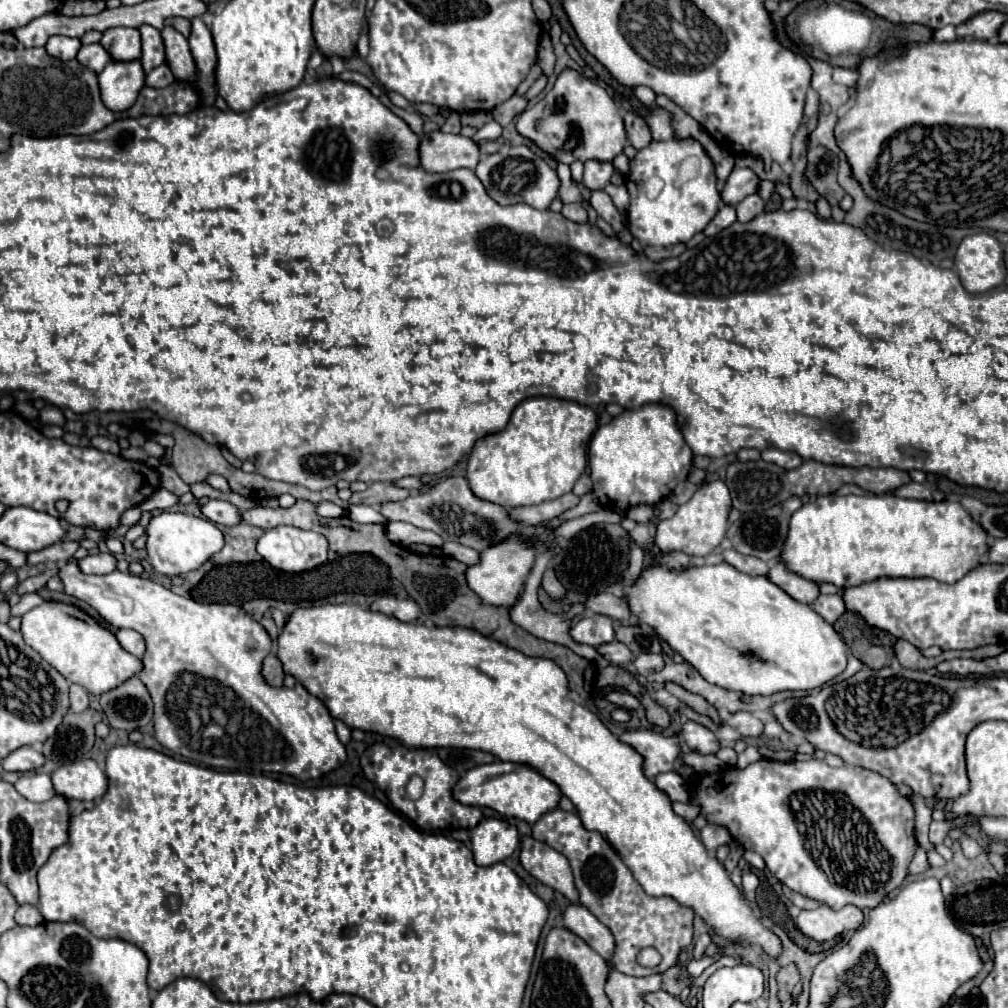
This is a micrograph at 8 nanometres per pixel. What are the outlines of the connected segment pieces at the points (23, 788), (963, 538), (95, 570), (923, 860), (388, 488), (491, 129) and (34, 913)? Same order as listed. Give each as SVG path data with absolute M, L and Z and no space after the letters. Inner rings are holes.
M31 772L31 774L19 776L19 780L15 782L15 788L21 796L25 796L31 802L45 802L51 796L55 796L51 776L43 772Z
M819 496L791 516L787 552L783 562L789 570L813 582L831 582L837 588L855 586L881 576L891 578L935 578L945 584L955 584L967 572L981 564L981 556L989 554L989 536L985 528L961 506L961 502L941 500L907 500L897 496Z
M97 554L97 556L85 556L77 560L77 566L83 574L109 574L115 570L115 556L113 554Z
M917 848L911 866L909 866L909 874L923 874L925 870L929 870L929 860L927 860L927 852L923 848Z
M373 482L367 490L355 492L351 496L351 504L369 504L369 506L379 506L383 502L393 502L393 500L405 500L409 496L409 490L399 488L389 482Z
M489 122L483 128L479 128L472 139L478 143L484 140L497 140L497 138L501 138L501 130L503 128L497 122Z
M25 904L25 906L19 906L19 910L15 914L15 922L19 926L39 926L39 924L43 924L43 916L35 906Z

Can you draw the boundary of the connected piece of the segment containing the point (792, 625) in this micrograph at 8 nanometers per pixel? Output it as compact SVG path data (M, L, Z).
M719 562L719 564L703 564L703 566L689 566L685 570L671 570L667 566L659 566L653 564L649 568L645 568L633 582L621 580L623 586L623 600L627 602L631 614L641 622L647 624L661 640L665 640L677 654L681 654L707 682L717 684L721 688L727 690L737 690L743 694L761 694L761 696L769 696L781 690L813 690L819 688L821 684L829 682L831 678L835 678L837 674L841 674L845 670L847 664L847 646L843 644L841 636L833 630L833 626L829 626L819 614L815 614L807 604L801 604L797 600L793 600L791 596L787 596L779 586L771 584L771 580L767 580L767 576L747 576L743 572L739 572L737 568L733 568L727 562Z

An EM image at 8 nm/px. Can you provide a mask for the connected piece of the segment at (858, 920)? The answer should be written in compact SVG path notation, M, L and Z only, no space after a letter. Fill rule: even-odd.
M819 906L817 910L803 910L795 918L795 924L805 936L825 942L847 930L857 930L863 924L863 912L855 906L843 906L837 912L827 906Z

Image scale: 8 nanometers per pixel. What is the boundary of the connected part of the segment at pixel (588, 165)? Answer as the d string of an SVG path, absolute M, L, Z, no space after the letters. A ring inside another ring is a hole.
M589 160L589 162L585 162L585 172L583 172L581 184L591 192L603 190L609 184L611 176L613 176L613 164L599 164L595 160Z

